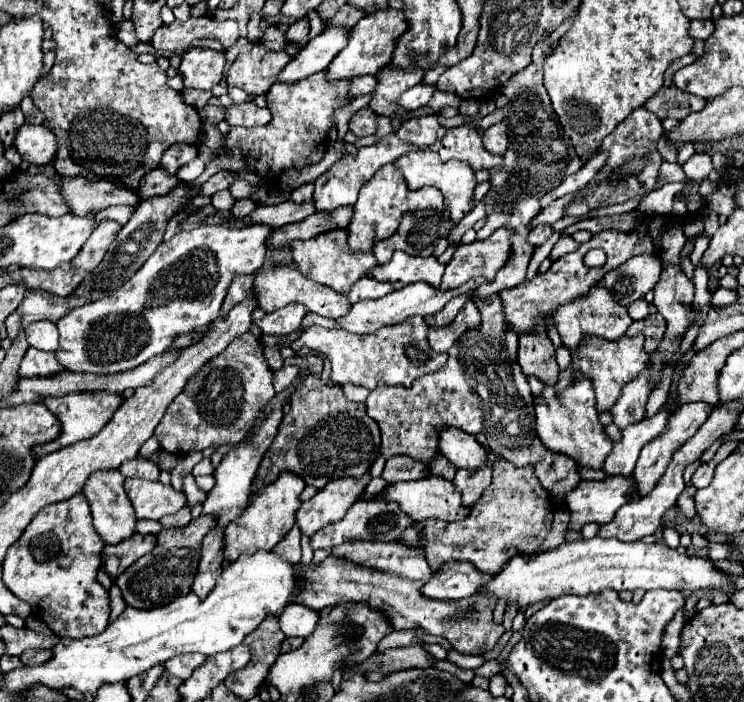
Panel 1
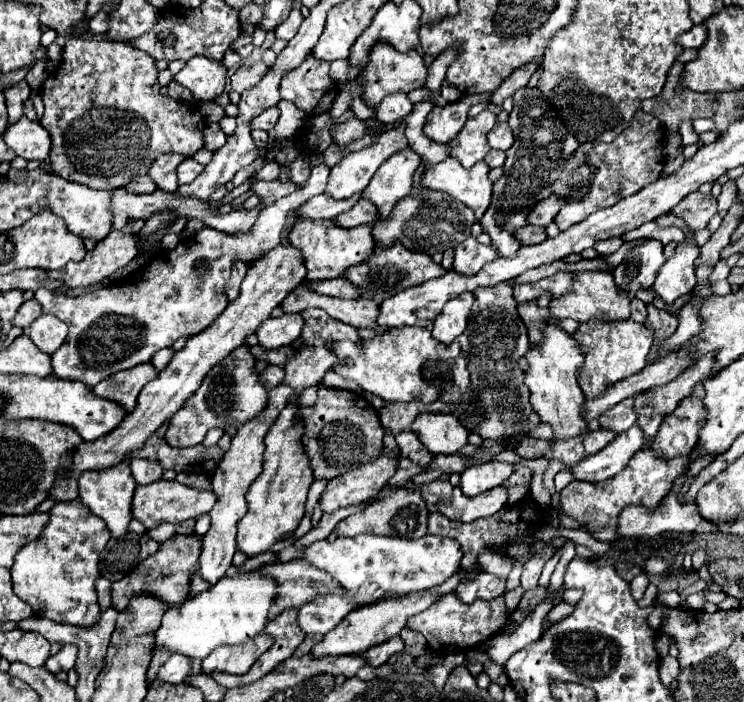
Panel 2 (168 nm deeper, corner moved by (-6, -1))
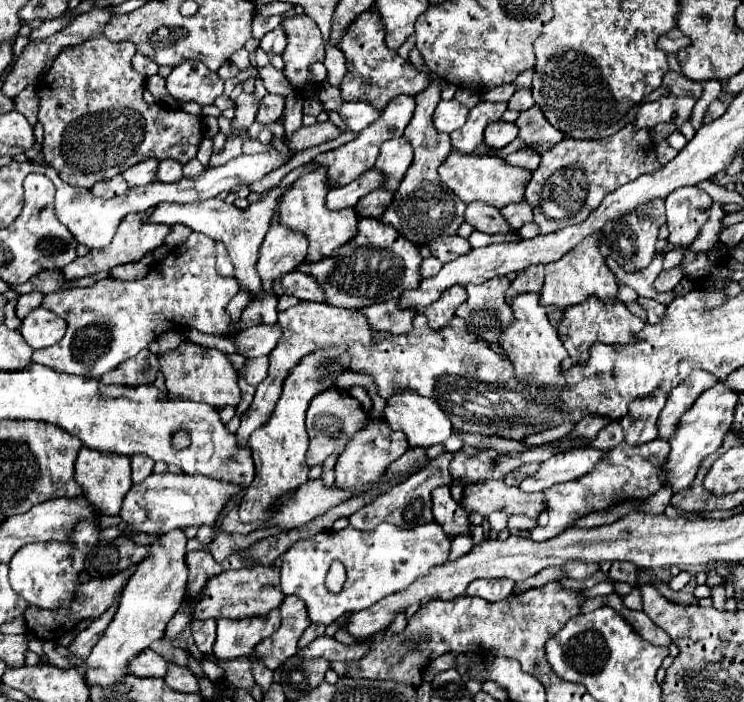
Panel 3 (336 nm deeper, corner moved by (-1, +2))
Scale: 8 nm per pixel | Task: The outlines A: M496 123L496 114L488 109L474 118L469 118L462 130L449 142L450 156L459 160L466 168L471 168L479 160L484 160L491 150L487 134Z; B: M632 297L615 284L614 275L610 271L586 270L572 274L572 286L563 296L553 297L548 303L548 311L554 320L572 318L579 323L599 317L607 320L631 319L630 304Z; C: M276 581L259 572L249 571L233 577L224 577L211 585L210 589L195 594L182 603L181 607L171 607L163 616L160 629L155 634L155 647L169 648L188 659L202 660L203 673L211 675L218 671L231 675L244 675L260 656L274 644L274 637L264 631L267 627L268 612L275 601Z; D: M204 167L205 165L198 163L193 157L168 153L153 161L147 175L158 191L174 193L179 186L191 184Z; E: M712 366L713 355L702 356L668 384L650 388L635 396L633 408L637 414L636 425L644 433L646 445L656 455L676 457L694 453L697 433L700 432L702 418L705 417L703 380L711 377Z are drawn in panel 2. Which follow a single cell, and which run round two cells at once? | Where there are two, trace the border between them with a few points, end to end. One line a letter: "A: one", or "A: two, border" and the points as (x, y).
A: one
B: one
C: two, border (263, 631), (246, 642), (219, 645), (201, 659)
D: two, border (185, 157), (175, 167), (176, 180), (179, 185)
E: two, border (702, 381), (697, 382), (691, 391), (663, 419), (651, 441), (646, 444)

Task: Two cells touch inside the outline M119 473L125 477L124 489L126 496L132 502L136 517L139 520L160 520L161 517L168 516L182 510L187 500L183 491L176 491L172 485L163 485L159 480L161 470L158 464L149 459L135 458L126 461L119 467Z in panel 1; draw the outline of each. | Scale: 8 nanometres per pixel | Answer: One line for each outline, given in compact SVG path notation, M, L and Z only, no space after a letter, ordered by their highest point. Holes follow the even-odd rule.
M135 458L132 461L126 461L119 467L119 473L125 478L140 478L147 481L159 481L161 470L158 464L149 459Z
M125 478L124 489L139 520L160 520L182 510L187 504L183 491L163 485L160 480Z

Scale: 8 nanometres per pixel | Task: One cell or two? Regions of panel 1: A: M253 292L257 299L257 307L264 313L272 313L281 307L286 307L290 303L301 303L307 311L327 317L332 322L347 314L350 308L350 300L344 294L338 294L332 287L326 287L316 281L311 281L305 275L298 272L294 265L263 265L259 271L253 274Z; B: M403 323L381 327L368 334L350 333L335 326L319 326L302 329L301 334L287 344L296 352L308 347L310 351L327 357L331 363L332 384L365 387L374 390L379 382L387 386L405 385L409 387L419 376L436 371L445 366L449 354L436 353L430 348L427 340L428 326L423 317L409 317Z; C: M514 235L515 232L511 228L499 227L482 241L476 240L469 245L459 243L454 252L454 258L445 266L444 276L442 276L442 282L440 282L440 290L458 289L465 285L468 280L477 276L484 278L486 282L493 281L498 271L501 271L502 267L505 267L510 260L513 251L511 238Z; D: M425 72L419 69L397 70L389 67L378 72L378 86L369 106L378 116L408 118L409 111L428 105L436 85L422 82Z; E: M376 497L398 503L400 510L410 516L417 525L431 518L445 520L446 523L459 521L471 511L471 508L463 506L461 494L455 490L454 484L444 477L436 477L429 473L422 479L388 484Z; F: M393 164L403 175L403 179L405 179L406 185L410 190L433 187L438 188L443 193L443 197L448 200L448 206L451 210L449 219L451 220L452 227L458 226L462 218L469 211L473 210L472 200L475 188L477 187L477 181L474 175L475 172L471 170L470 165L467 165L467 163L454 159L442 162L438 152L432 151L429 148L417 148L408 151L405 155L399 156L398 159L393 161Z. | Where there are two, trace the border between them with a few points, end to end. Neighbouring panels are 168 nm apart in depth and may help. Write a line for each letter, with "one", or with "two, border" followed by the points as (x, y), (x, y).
A: one
B: one
C: one
D: two, border (421, 82), (411, 86), (400, 97), (399, 103), (409, 110)
E: one
F: one

